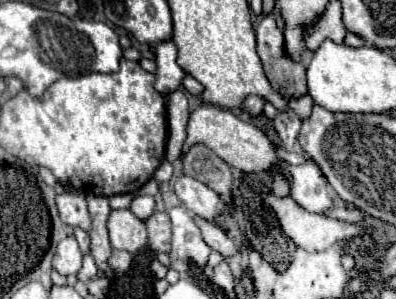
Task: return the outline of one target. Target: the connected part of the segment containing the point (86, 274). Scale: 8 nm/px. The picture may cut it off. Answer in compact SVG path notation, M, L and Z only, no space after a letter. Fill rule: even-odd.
M88 254L88 256L84 256L84 264L82 264L82 268L80 268L80 272L76 274L78 276L78 280L90 280L90 278L94 278L98 274L98 268L94 266L94 260L92 260L92 256Z

